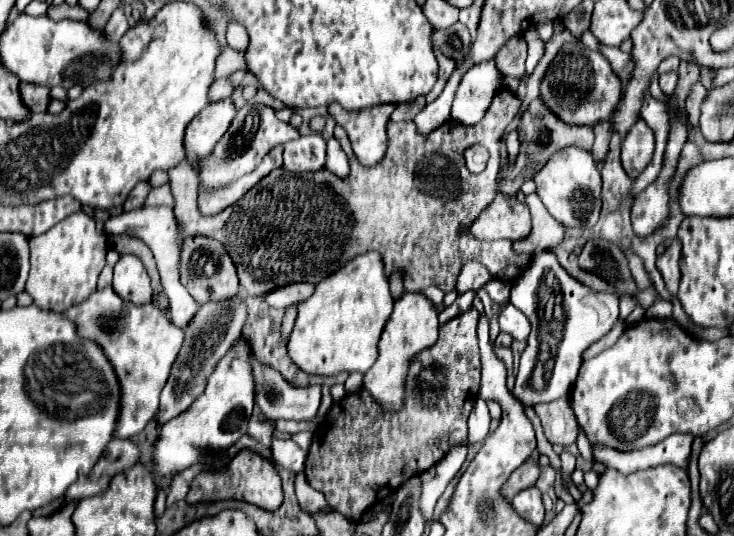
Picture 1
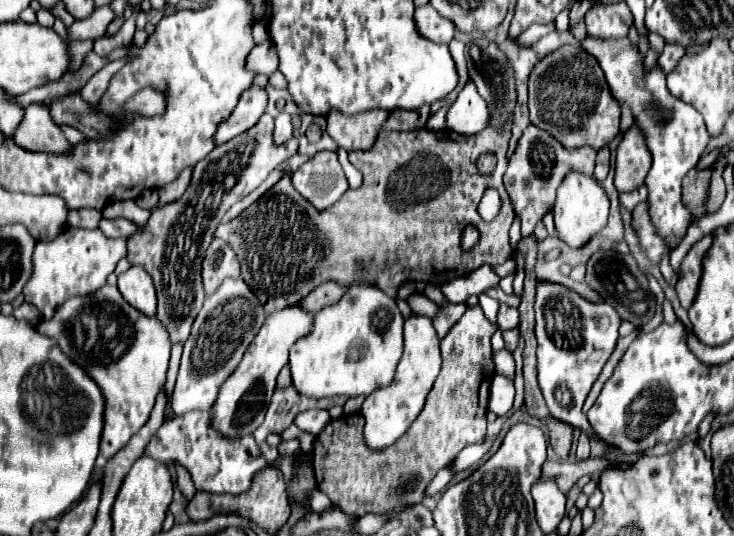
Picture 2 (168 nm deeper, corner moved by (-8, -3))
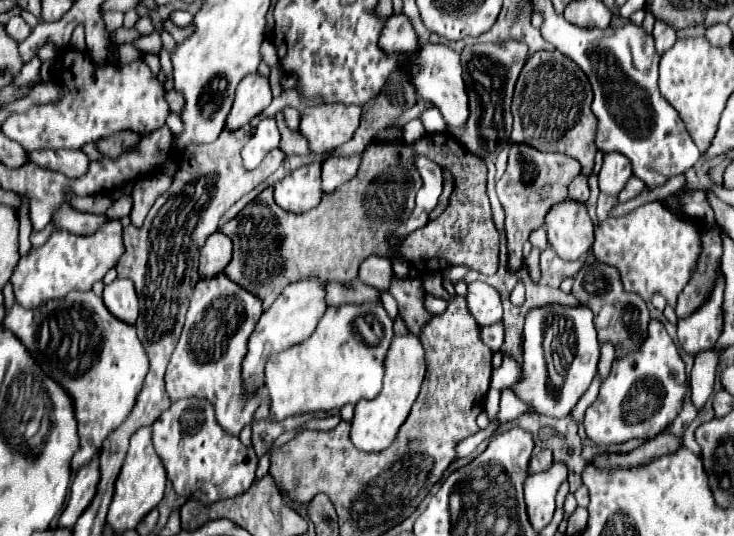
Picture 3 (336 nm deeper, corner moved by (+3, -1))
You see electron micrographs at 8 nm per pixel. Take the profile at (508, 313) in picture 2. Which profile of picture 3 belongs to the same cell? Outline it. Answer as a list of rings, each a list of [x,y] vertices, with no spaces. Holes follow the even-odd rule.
[[[471,281],[467,283],[467,309],[473,313],[475,321],[479,325],[491,325],[501,321],[501,299],[499,293],[483,283],[483,281]]]

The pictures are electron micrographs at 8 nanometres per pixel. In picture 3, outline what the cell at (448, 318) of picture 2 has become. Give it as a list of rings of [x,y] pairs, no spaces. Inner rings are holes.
[[[391,279],[389,293],[399,305],[399,315],[405,321],[411,333],[419,333],[419,329],[431,319],[431,315],[423,307],[423,285],[421,279]]]

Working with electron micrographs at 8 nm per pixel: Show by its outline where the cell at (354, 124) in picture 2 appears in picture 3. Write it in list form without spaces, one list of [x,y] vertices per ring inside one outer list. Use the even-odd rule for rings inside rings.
[[[315,105],[307,107],[299,133],[307,139],[311,153],[321,155],[349,141],[359,127],[361,107],[357,105]]]

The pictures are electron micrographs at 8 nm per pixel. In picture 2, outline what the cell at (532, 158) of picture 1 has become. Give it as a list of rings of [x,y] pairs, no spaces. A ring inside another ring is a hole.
[[[528,125],[524,129],[524,133],[518,141],[518,147],[512,153],[508,169],[504,173],[504,187],[510,195],[512,209],[522,221],[522,237],[532,235],[538,219],[542,219],[546,215],[546,209],[550,205],[554,205],[556,189],[558,189],[560,181],[566,177],[566,173],[570,169],[578,169],[586,175],[592,175],[594,163],[596,163],[594,147],[566,149],[566,147],[560,147],[560,143],[556,143],[556,139],[552,139],[552,135],[548,135],[546,131],[542,131],[538,127]]]

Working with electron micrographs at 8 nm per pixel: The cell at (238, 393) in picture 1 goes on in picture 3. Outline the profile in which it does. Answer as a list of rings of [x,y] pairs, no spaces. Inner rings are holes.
[[[319,277],[301,279],[297,283],[289,283],[279,299],[261,315],[251,339],[249,339],[249,353],[243,361],[243,389],[245,393],[253,393],[261,389],[263,385],[263,367],[267,359],[275,353],[281,353],[283,349],[289,349],[291,345],[305,341],[313,329],[317,327],[317,321],[321,319],[321,313],[325,313],[325,281]]]

